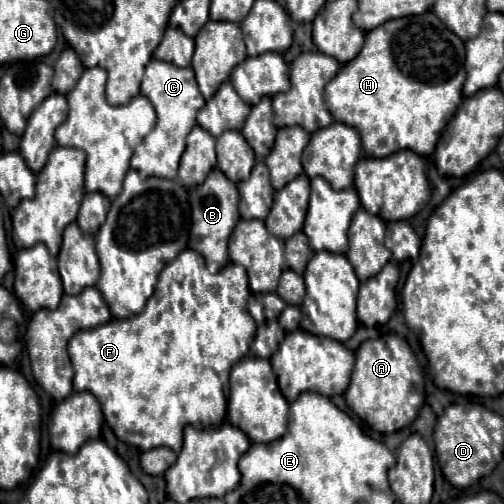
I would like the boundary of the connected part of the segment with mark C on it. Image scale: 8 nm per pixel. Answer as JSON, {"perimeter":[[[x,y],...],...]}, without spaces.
{"perimeter":[[[152,59],[146,67],[144,81],[140,93],[150,99],[156,109],[158,121],[154,131],[136,147],[130,167],[136,169],[142,177],[160,177],[160,179],[176,179],[180,157],[184,153],[184,139],[190,129],[196,125],[196,113],[204,107],[204,97],[196,85],[194,71],[190,67],[176,67],[166,61]]]}

